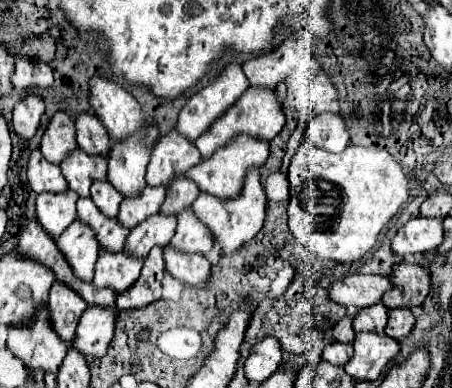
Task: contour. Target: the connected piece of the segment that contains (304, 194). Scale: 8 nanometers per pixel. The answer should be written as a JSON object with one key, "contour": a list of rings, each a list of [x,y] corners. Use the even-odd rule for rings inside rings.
{"contour":[[[303,140],[289,166],[289,184],[291,234],[315,258],[341,264],[361,260],[377,244],[381,230],[409,204],[409,182],[401,164],[379,148],[351,144],[345,152],[331,154]]]}

